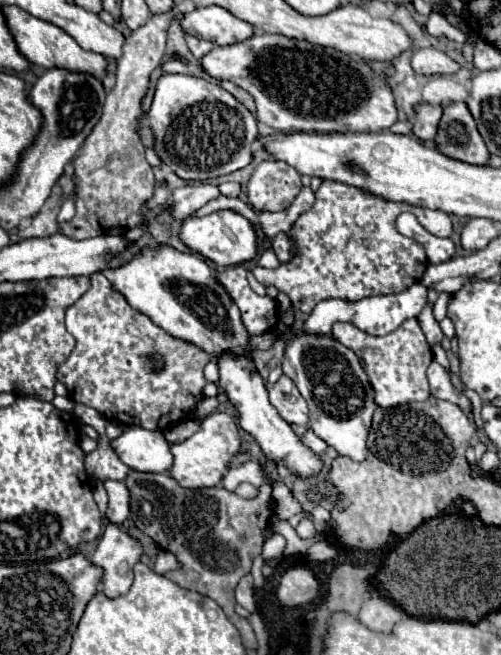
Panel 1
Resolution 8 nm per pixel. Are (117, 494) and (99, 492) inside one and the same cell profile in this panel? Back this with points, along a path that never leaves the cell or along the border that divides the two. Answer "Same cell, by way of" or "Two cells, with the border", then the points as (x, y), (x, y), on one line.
Two cells, with the border (103, 481), (104, 488), (106, 489), (108, 495), (107, 517), (112, 522), (114, 522), (114, 524), (122, 526)

